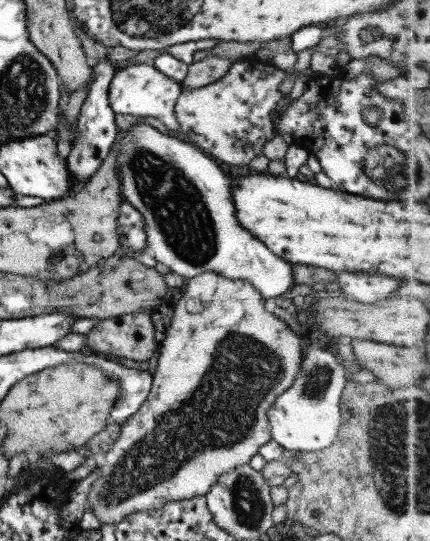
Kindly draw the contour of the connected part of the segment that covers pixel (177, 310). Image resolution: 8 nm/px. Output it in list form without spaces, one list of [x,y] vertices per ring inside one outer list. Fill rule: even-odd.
[[[202,272],[193,276],[186,286],[178,304],[173,306],[171,312],[171,322],[165,331],[165,338],[158,347],[160,352],[157,359],[156,370],[152,375],[151,392],[136,414],[128,418],[125,423],[120,425],[120,435],[112,447],[105,453],[106,462],[100,466],[100,476],[92,482],[88,498],[86,498],[86,508],[92,508],[94,516],[100,520],[101,524],[114,524],[124,520],[125,516],[133,512],[146,512],[147,510],[156,510],[157,507],[164,506],[169,500],[186,500],[196,495],[205,495],[213,483],[220,475],[226,474],[242,466],[249,464],[250,458],[259,453],[259,448],[272,440],[269,418],[267,417],[268,409],[274,404],[276,397],[286,392],[292,382],[296,380],[296,374],[300,372],[301,362],[305,349],[314,339],[310,336],[299,337],[294,333],[293,327],[281,315],[274,315],[264,307],[265,298],[261,292],[257,291],[249,282],[245,280],[230,280],[222,276],[219,272]]]

